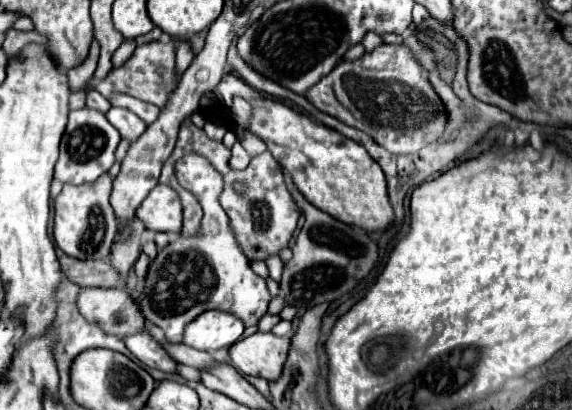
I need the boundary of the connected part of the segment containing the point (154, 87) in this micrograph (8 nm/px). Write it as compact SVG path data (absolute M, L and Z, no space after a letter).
M152 41L146 45L138 45L134 55L118 69L112 69L106 79L102 79L96 85L96 91L100 91L106 99L112 93L128 93L136 99L142 99L146 103L152 103L160 109L164 109L168 101L168 89L170 93L176 89L180 77L176 73L176 47L174 41Z

